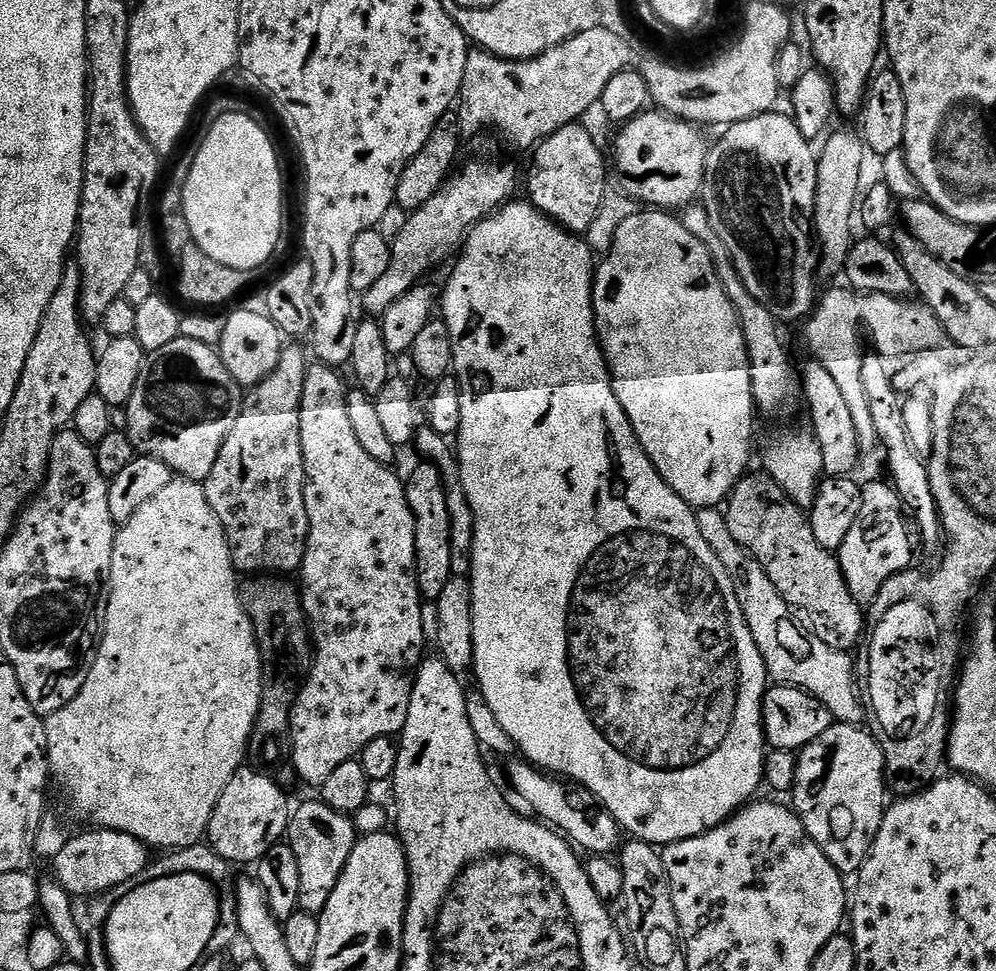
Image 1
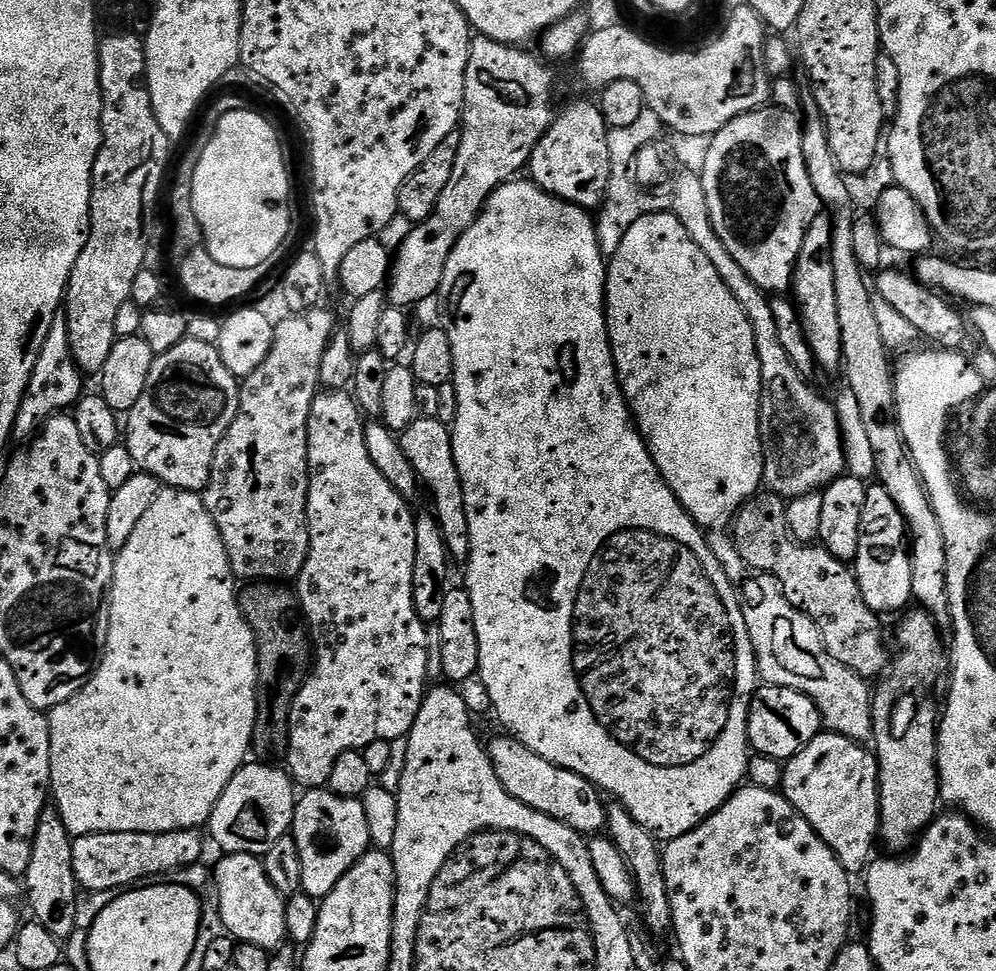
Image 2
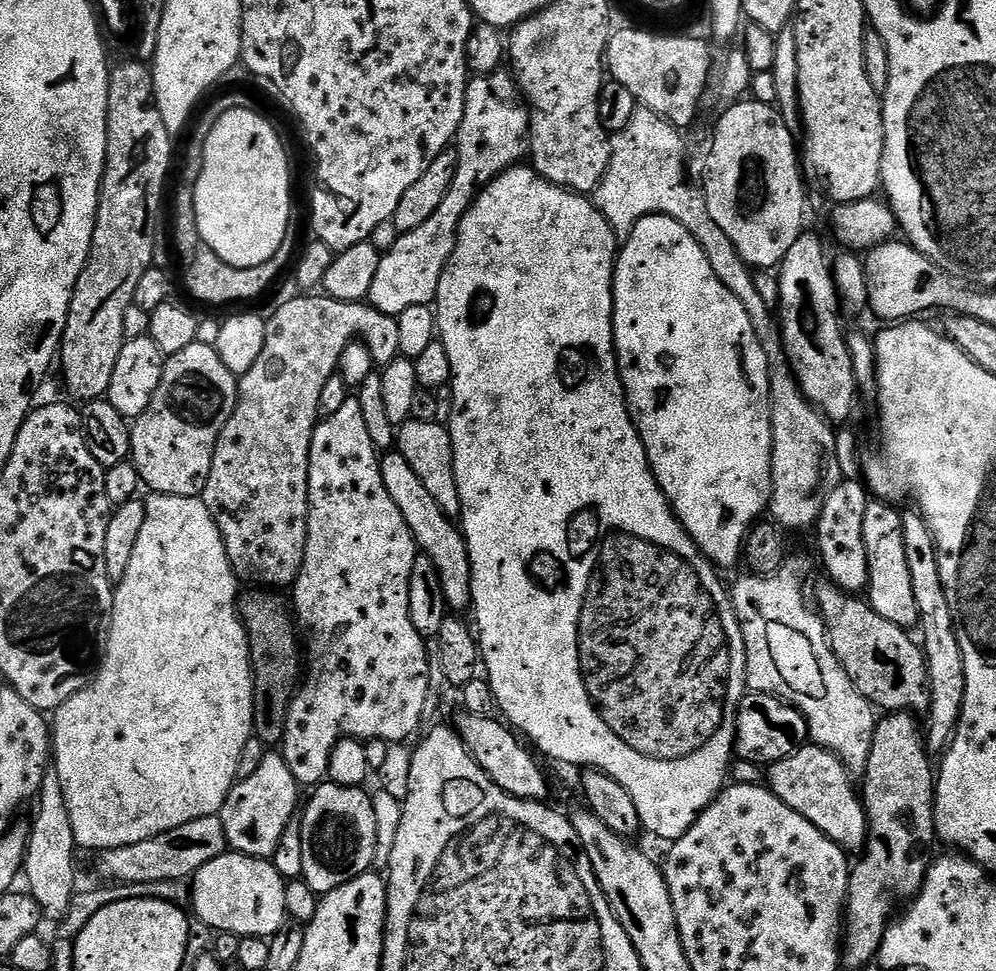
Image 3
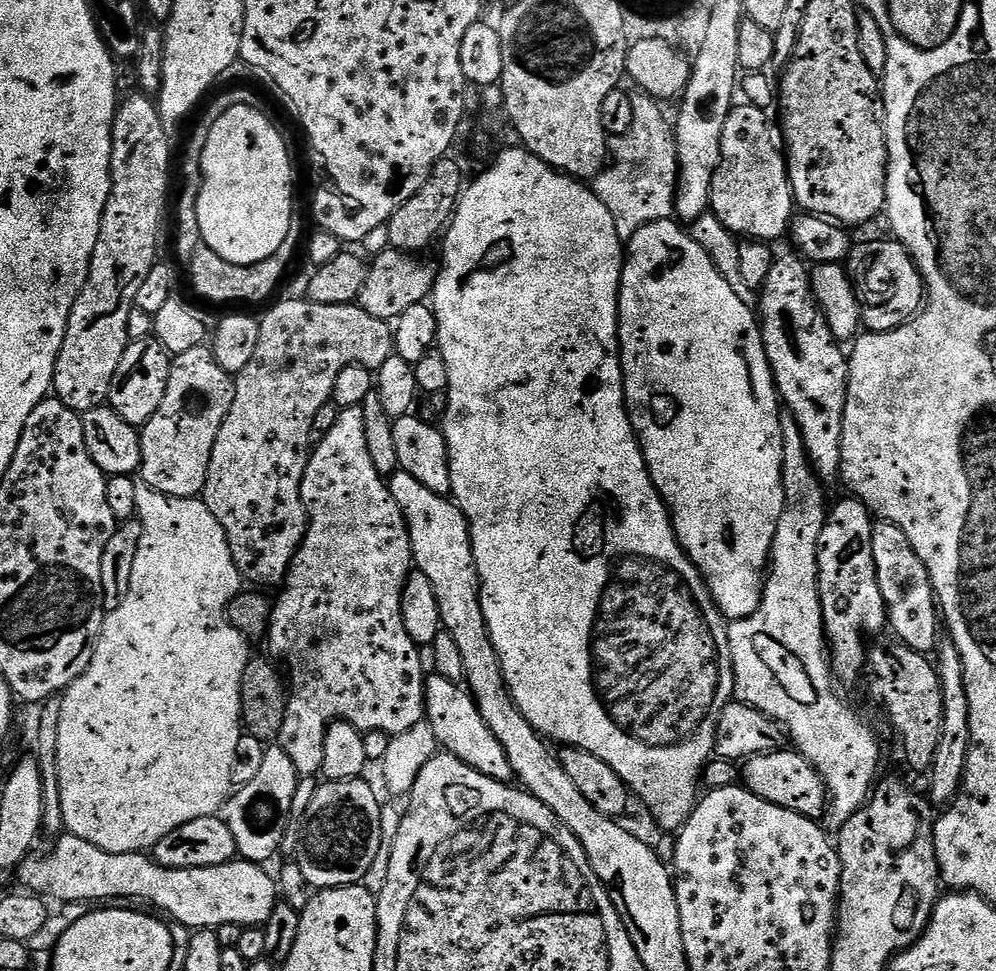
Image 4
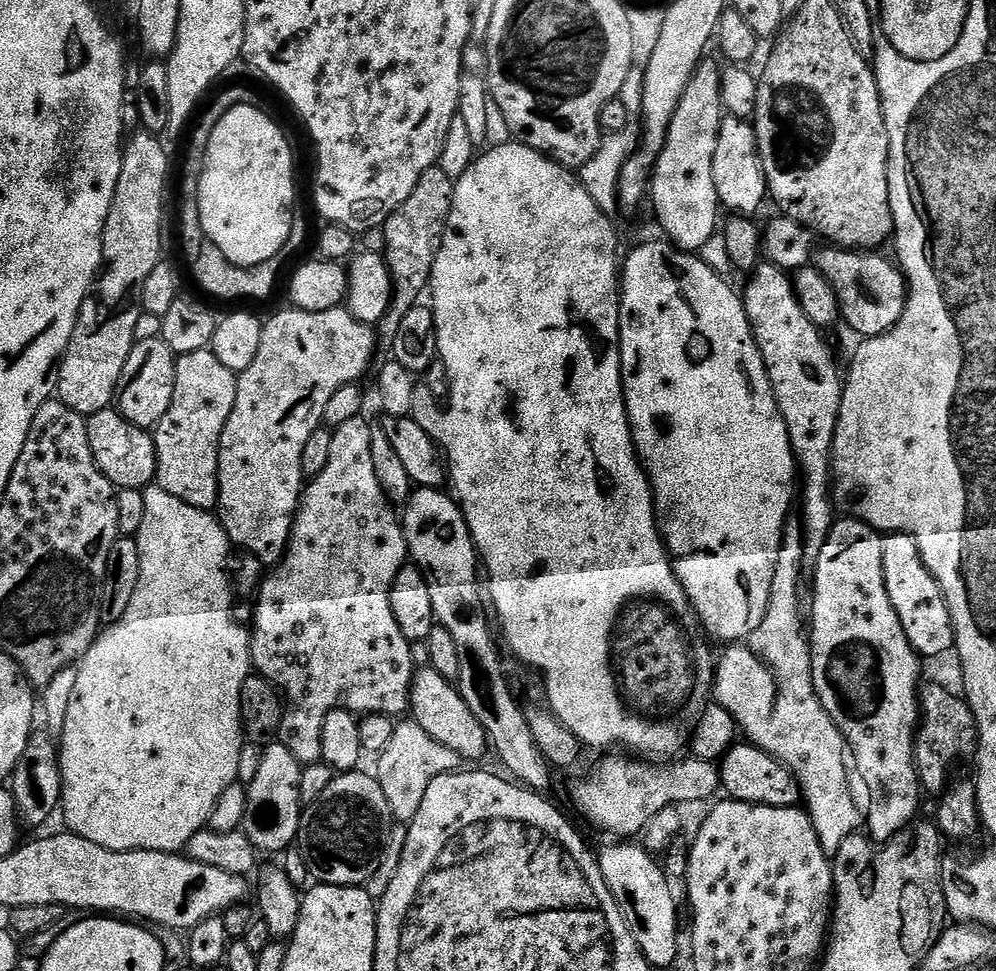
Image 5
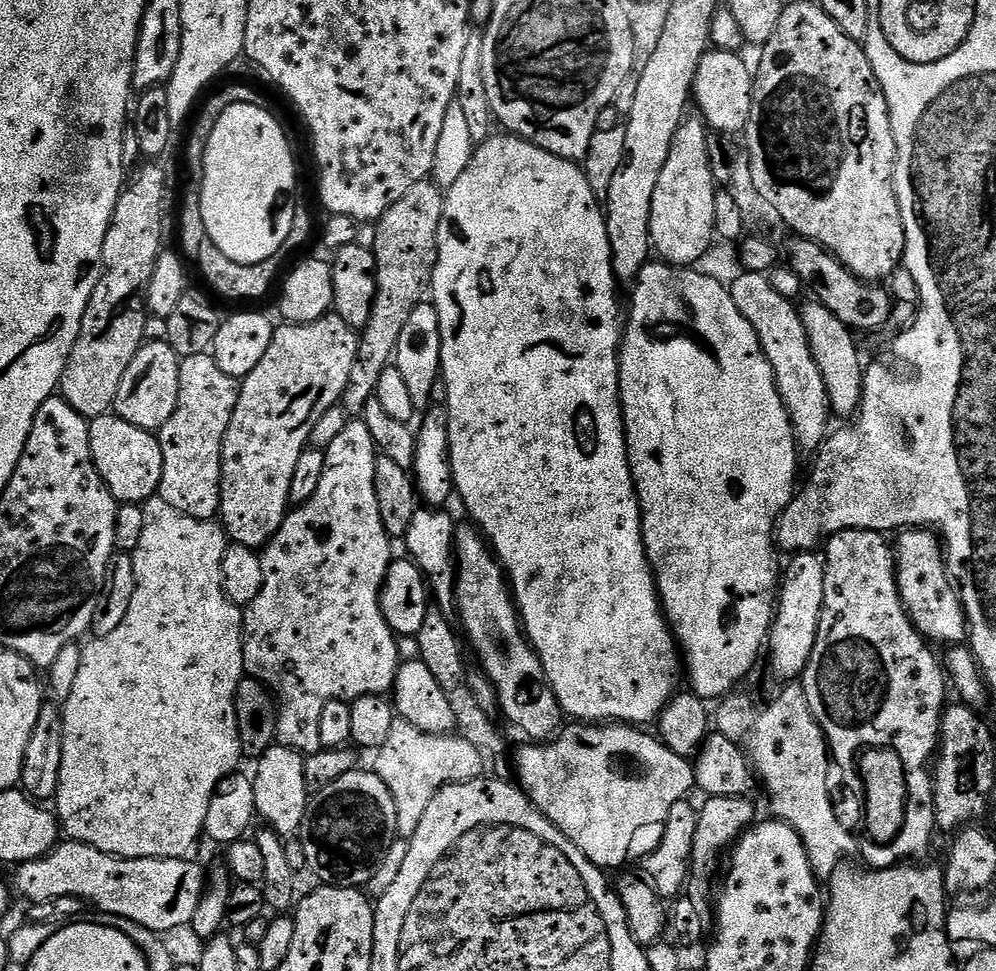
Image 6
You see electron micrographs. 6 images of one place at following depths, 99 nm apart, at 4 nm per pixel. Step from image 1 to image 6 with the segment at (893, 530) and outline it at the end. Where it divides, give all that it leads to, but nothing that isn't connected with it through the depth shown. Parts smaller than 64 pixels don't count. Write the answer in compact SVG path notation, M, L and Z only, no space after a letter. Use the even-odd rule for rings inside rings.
M918 527L901 531L899 536L900 541L894 544L896 584L900 587L900 597L904 599L904 609L911 616L912 625L937 645L963 645L969 639L970 625L957 585L948 573L941 537L935 531Z

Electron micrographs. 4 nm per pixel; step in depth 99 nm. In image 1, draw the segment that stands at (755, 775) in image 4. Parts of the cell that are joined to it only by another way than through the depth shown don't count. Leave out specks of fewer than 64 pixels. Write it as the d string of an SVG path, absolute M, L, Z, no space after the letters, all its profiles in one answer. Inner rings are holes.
M836 722L830 730L826 730L826 734L807 744L799 753L796 781L790 793L791 807L804 824L804 829L808 831L810 838L814 838L822 854L826 854L826 858L830 858L832 865L842 874L859 873L882 826L886 807L884 752L875 735L871 731L863 732L862 729L863 727L854 724Z

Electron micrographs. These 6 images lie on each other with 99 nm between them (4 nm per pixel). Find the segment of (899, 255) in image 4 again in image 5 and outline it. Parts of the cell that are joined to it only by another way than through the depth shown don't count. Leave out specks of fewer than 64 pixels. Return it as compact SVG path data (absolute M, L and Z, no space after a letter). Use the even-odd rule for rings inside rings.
M824 246L815 253L814 266L826 278L840 303L839 315L857 332L857 337L881 336L904 316L908 286L903 271L876 250L853 250Z

